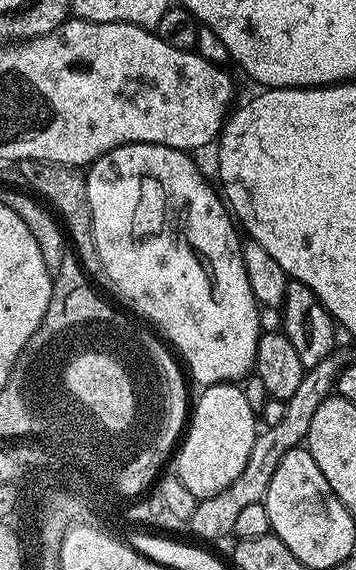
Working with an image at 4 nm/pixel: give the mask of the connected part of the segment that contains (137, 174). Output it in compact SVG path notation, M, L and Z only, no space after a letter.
M134 143L133 145L119 145L117 149L103 153L99 159L93 161L86 173L88 202L92 216L92 245L94 250L96 249L96 257L100 260L109 283L141 313L139 316L145 322L151 323L159 330L169 346L174 347L175 352L182 358L190 377L190 372L192 372L193 382L196 380L200 387L236 383L253 372L258 339L262 332L262 326L260 326L262 309L247 278L241 249L242 237L236 234L236 229L232 226L233 214L223 202L220 203L215 191L212 190L211 183L200 174L199 167L188 157L191 156L182 149L171 149L154 143Z

